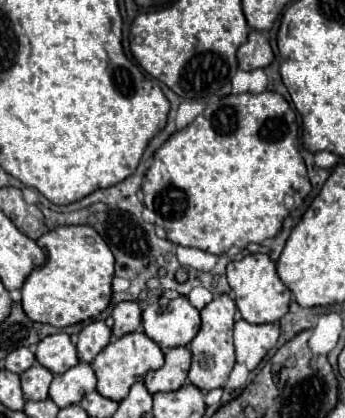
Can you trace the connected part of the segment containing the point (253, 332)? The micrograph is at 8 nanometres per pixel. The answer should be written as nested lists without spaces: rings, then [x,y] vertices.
[[[247,320],[235,322],[235,352],[237,362],[255,370],[265,354],[277,344],[279,326],[277,324],[249,324]]]

